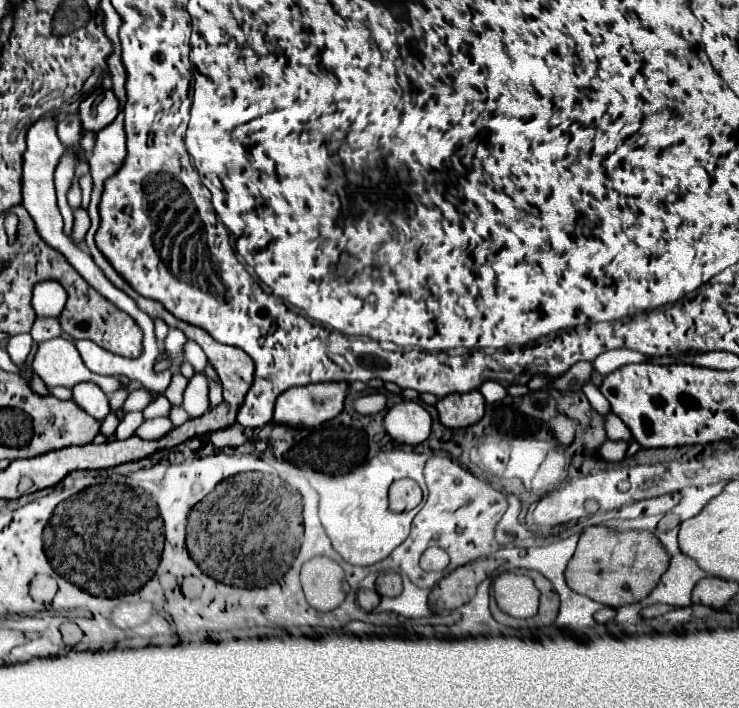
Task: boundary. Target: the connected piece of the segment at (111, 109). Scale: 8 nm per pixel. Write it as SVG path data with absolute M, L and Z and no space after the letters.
M97 87L87 99L79 105L79 119L85 131L101 131L107 127L119 113L119 101L113 91Z

